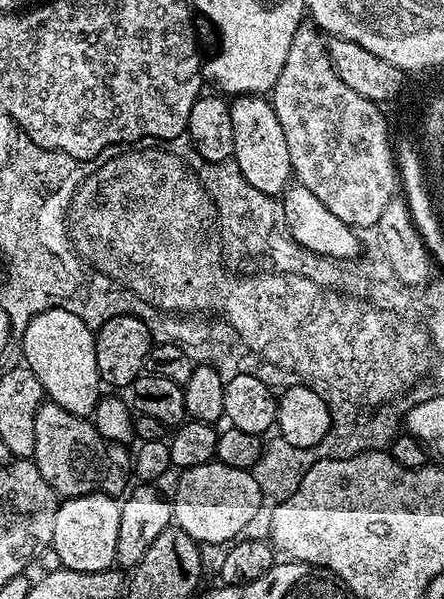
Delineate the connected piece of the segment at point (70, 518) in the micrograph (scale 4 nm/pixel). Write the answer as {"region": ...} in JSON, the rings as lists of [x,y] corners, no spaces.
{"region":[[[86,494],[76,498],[63,498],[57,508],[57,520],[53,520],[53,554],[59,557],[58,565],[73,572],[101,572],[116,565],[118,529],[121,528],[120,503],[110,494]]]}

